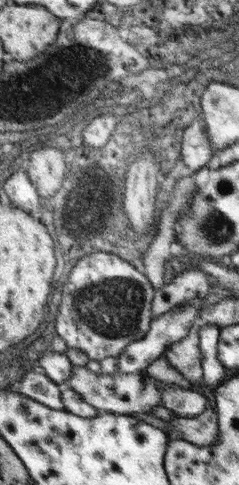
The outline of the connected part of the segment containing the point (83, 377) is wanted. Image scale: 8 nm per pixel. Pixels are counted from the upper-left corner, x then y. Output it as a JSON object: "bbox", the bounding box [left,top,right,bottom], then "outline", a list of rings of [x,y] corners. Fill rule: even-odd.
{"bbox":[65,366,163,416],"outline":[[[75,366],[74,375],[67,380],[65,387],[79,392],[86,402],[102,412],[135,416],[135,412],[146,414],[152,410],[152,406],[162,406],[163,388],[159,382],[144,371],[136,374],[97,373],[87,366]]]}

